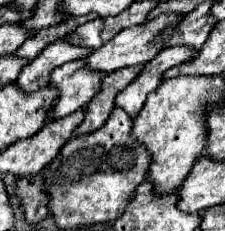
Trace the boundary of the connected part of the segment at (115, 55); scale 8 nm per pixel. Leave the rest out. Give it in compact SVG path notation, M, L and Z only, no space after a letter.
M159 16L151 22L131 26L121 30L113 40L103 44L101 48L93 50L85 58L85 66L95 72L115 72L125 66L137 66L137 64L147 64L161 48L153 46L151 40L167 26L179 22L183 16Z

